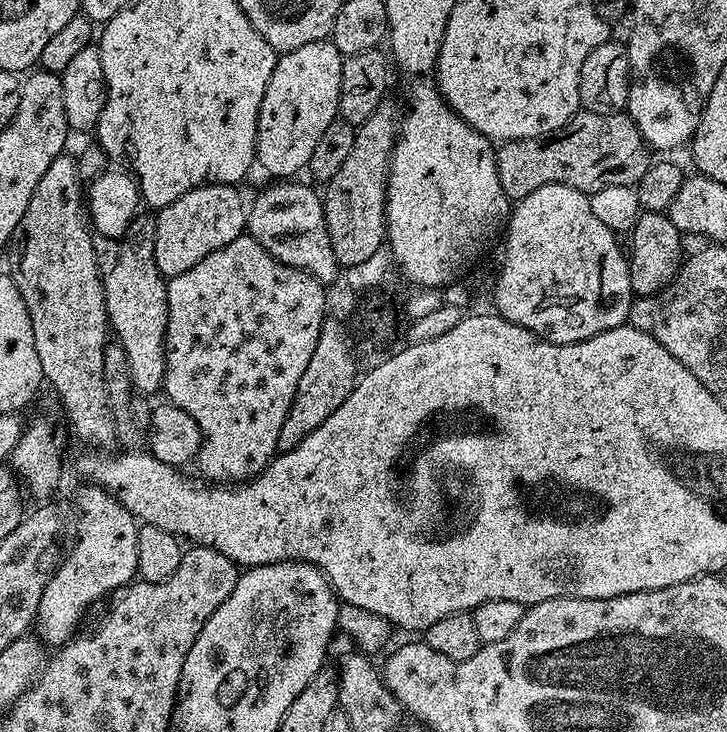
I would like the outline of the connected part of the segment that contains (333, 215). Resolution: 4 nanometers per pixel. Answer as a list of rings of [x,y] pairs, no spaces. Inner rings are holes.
[[[386,98],[356,128],[354,147],[350,150],[345,164],[334,174],[334,178],[326,181],[322,188],[324,202],[324,217],[326,218],[326,230],[330,234],[330,246],[334,250],[334,258],[338,258],[341,269],[347,270],[374,257],[376,252],[385,247],[388,235],[388,223],[386,222],[386,194],[388,193],[388,171],[392,161],[392,148],[396,144],[396,138],[400,134],[400,122],[402,119],[401,105],[396,105],[392,98]]]

